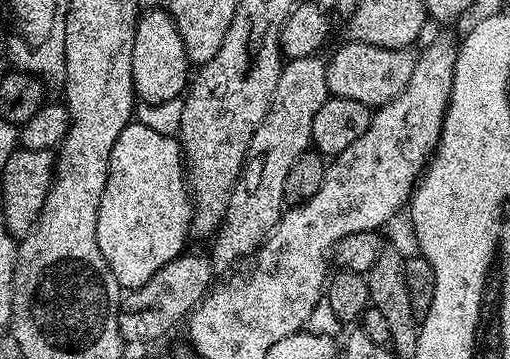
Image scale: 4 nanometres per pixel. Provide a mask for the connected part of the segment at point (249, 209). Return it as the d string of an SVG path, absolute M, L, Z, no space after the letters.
M321 56L292 57L282 66L268 115L256 127L242 165L242 174L230 193L225 218L213 238L215 262L230 265L241 257L253 258L263 241L274 232L284 212L284 183L300 155L311 148L312 119L331 96L326 61Z

